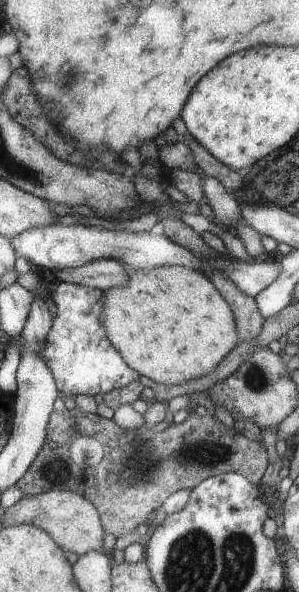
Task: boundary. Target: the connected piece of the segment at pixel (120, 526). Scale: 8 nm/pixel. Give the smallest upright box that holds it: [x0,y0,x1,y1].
[17,406,270,538]

